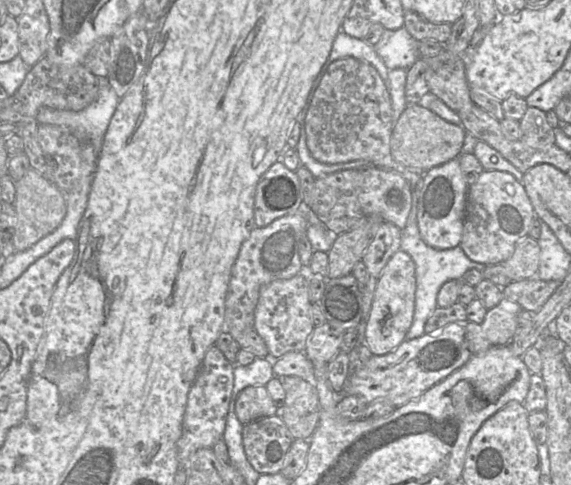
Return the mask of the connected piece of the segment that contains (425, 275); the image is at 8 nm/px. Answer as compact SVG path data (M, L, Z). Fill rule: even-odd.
M413 190L412 207L409 213L407 224L401 232L400 249L410 255L415 264L416 291L413 322L409 328L406 339L411 340L425 334L425 324L433 314L437 306L437 295L441 286L451 280L463 280L466 271L477 269L481 273L487 265L471 261L462 250L461 246L439 250L427 245L421 238L417 225L417 204L418 194Z

